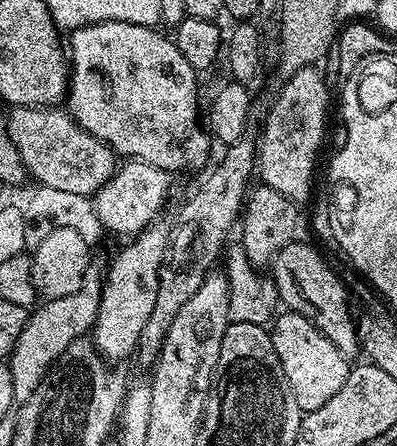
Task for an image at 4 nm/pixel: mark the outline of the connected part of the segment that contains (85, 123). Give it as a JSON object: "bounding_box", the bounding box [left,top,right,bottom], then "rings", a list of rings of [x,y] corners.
{"bounding_box":[67,20,211,174],"rings":[[[106,20],[103,23],[88,24],[82,28],[72,29],[67,36],[67,56],[71,61],[69,91],[67,93],[67,111],[73,117],[74,122],[84,132],[99,138],[118,155],[125,158],[132,158],[136,161],[147,162],[170,174],[175,174],[177,170],[191,170],[201,167],[207,160],[211,138],[208,131],[204,128],[202,119],[201,122],[199,120],[198,73],[195,72],[192,66],[188,65],[187,58],[180,53],[177,44],[170,37],[167,39],[157,31],[158,29],[154,27],[143,27],[135,23],[115,22],[114,20]]]}

